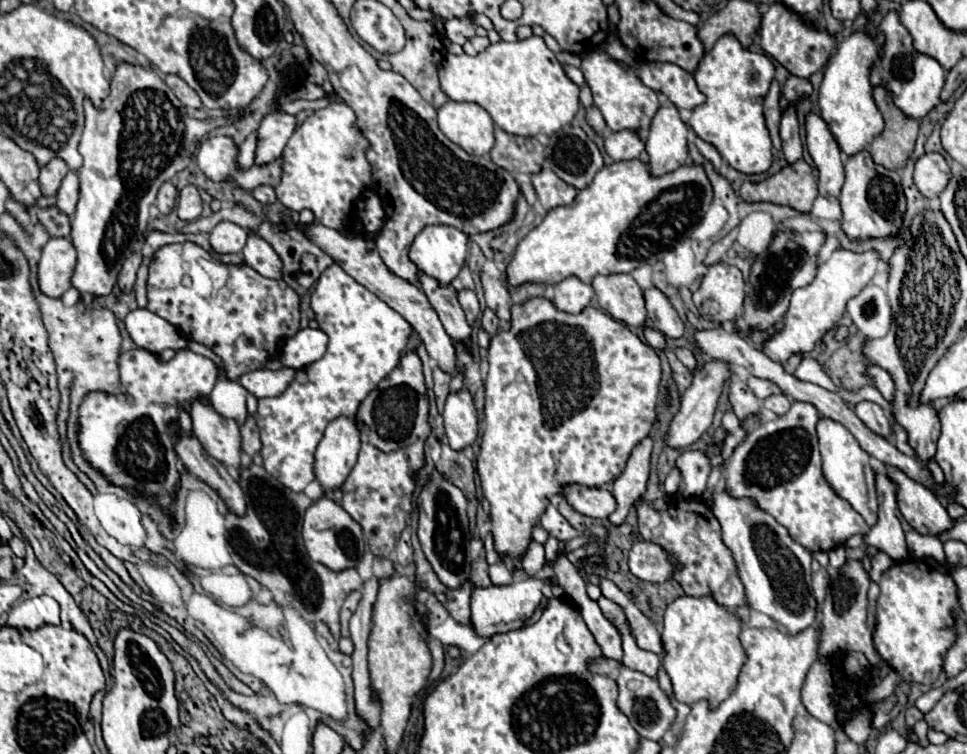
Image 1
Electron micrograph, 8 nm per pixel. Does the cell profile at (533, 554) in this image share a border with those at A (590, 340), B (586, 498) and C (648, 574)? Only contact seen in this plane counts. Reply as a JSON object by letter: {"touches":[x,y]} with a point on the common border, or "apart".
{"A":{"touches":[524,553]},"B":"apart","C":"apart"}

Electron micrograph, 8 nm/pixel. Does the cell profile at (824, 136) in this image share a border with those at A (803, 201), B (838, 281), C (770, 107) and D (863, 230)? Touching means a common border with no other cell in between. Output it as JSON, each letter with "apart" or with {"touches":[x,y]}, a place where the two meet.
{"A":{"touches":[817,186]},"B":"apart","C":"apart","D":{"touches":[844,177]}}

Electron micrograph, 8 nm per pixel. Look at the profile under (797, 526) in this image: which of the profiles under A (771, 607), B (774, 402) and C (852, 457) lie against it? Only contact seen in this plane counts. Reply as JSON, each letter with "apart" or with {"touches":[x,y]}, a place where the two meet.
{"A":{"touches":[769,515]},"B":{"touches":[785,412]},"C":{"touches":[827,482]}}

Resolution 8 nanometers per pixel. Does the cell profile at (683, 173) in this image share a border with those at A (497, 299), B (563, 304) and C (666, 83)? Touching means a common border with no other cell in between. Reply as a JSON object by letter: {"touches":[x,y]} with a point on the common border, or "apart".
{"A":{"touches":[505,282]},"B":{"touches":[575,277]},"C":"apart"}

